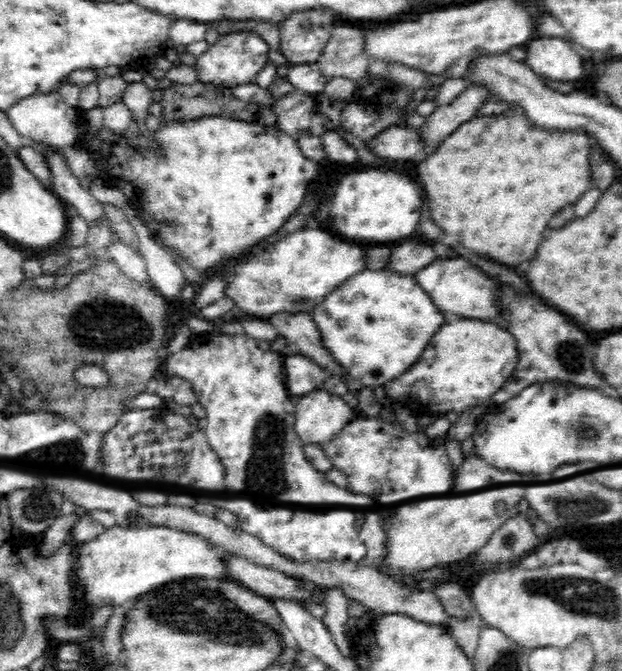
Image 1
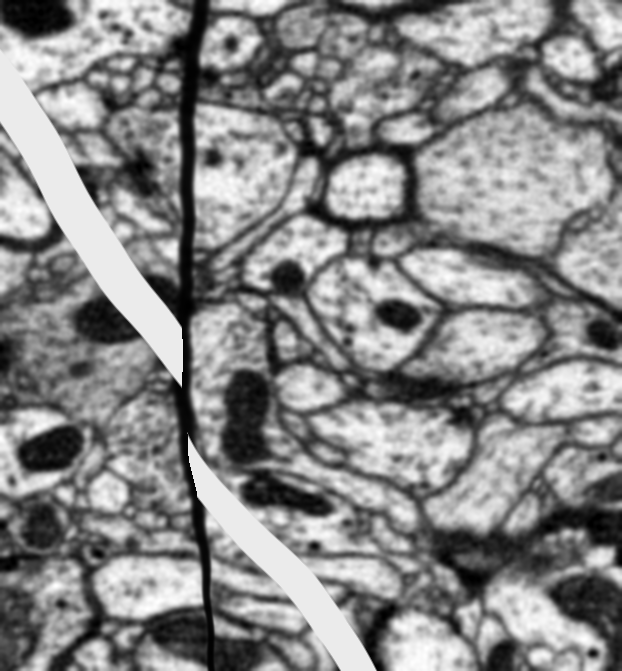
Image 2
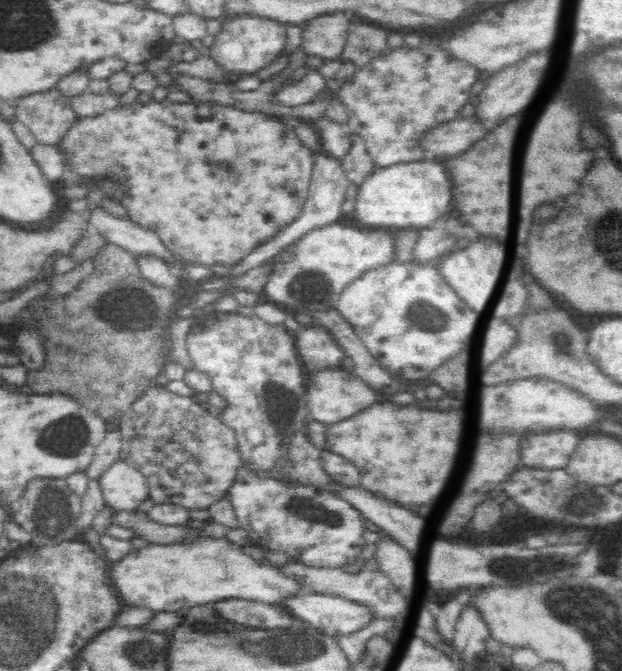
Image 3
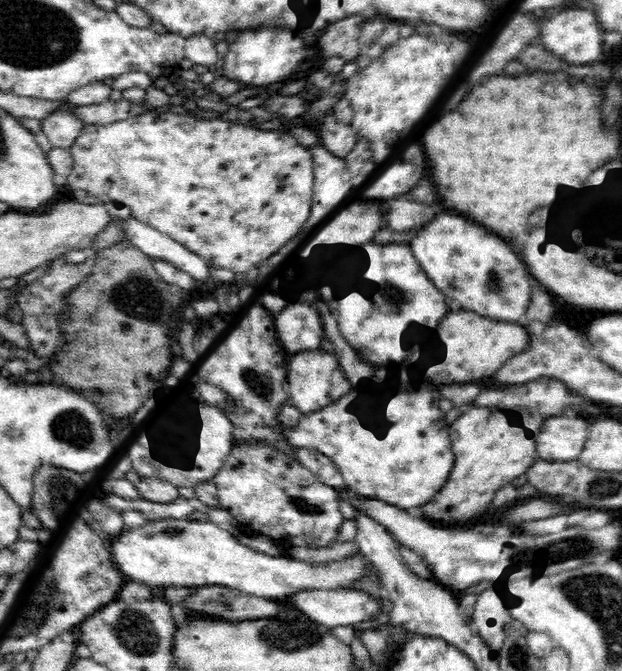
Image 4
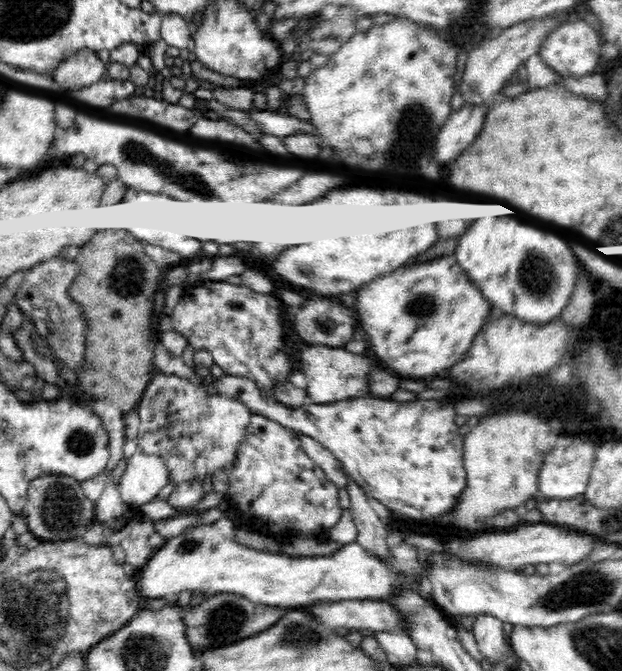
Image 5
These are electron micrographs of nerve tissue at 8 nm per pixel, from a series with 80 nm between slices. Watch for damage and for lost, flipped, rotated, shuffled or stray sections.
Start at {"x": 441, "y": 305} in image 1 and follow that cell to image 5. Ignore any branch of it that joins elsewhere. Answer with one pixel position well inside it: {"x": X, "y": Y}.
{"x": 513, "y": 258}

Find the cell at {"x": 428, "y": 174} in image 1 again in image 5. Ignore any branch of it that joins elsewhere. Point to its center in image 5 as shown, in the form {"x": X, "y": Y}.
{"x": 537, "y": 170}

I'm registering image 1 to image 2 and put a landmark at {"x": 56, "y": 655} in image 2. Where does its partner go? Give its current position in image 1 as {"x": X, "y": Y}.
{"x": 56, "y": 637}

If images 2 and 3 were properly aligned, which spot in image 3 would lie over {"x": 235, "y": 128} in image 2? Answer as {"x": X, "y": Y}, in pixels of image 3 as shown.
{"x": 251, "y": 135}

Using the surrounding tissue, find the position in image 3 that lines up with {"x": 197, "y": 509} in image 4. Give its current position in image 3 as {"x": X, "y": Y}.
{"x": 210, "y": 521}

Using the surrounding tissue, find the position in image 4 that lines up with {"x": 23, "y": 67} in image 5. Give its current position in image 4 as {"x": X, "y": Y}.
{"x": 26, "y": 88}

